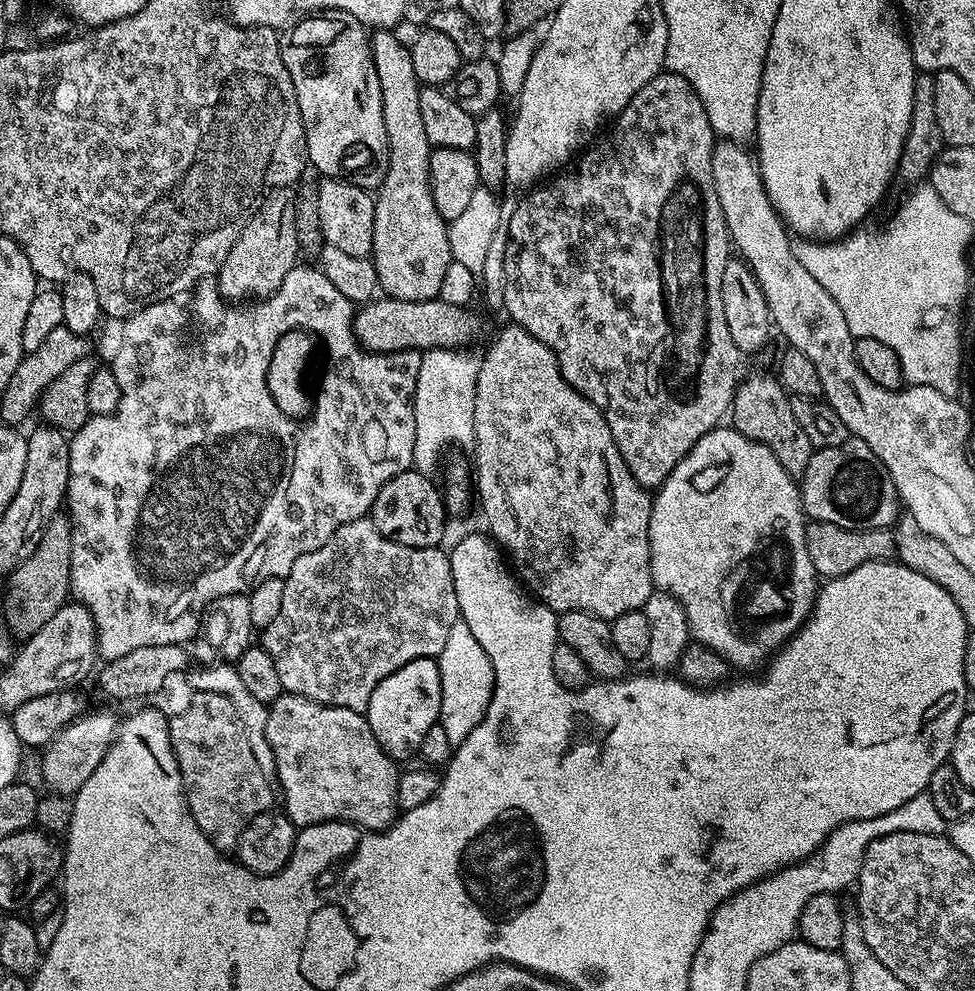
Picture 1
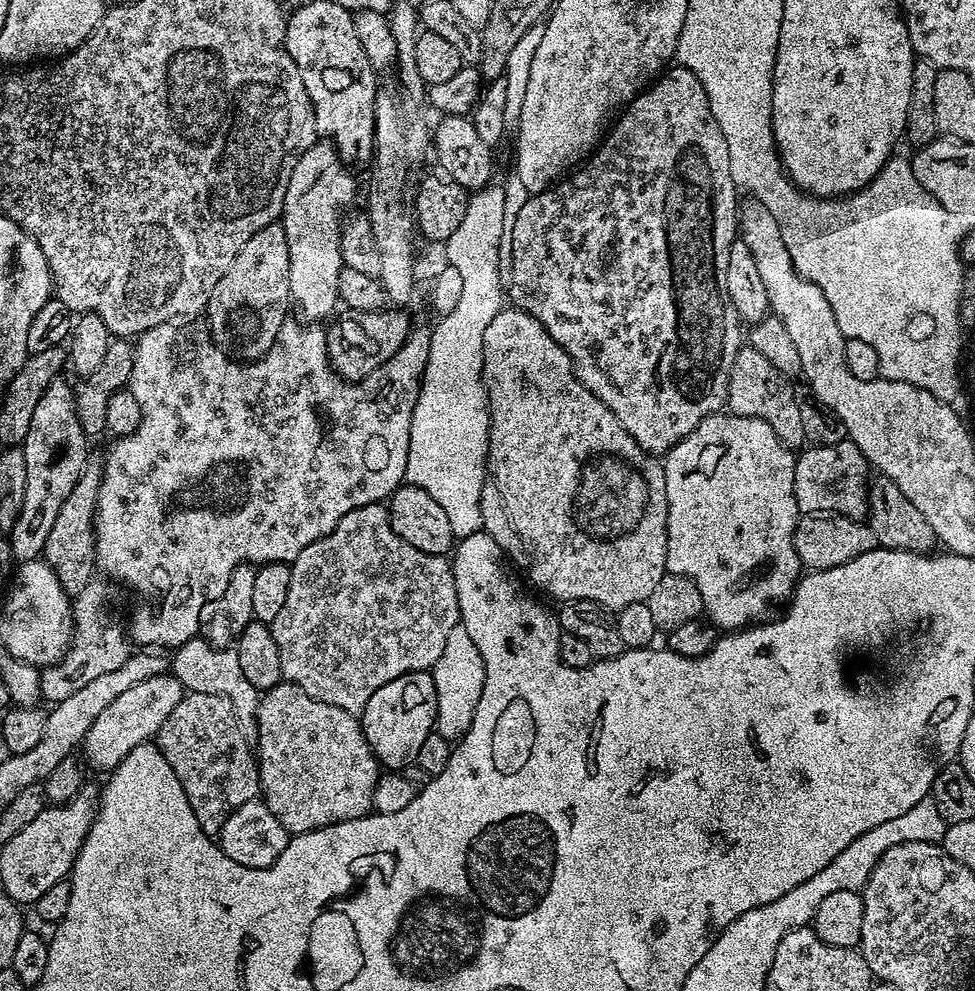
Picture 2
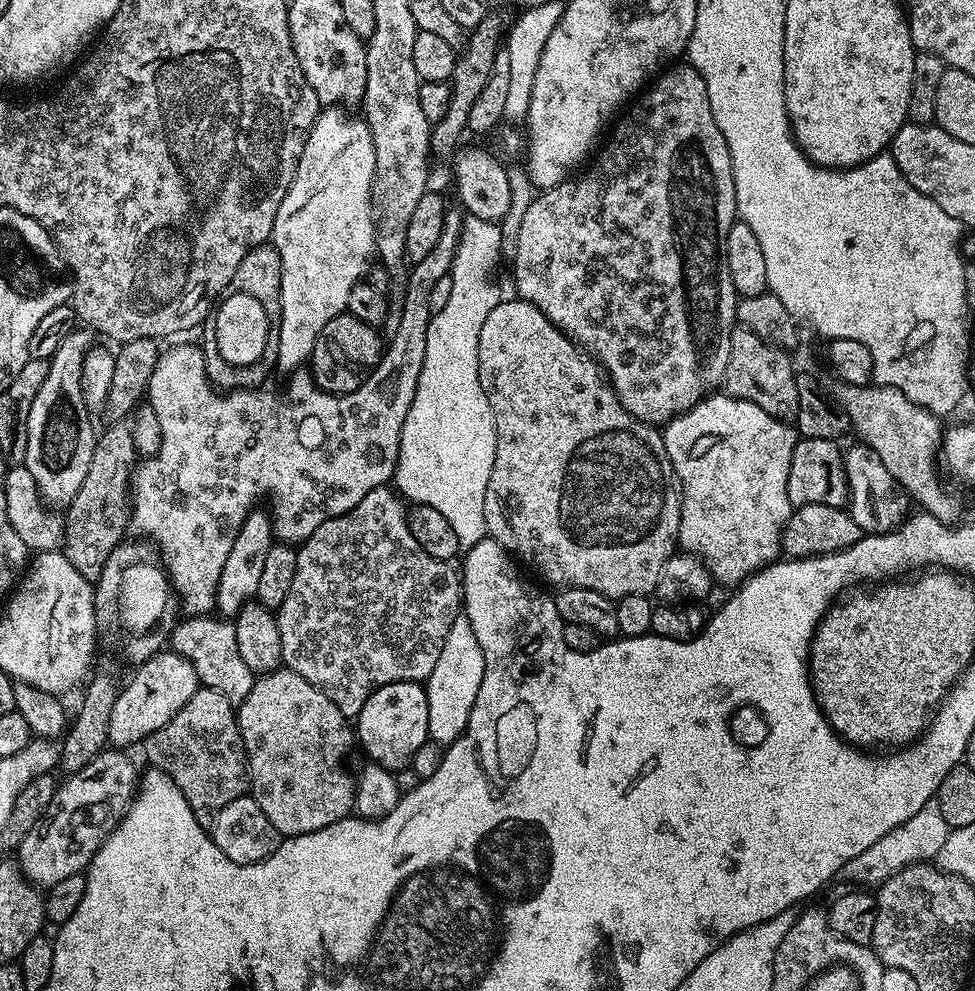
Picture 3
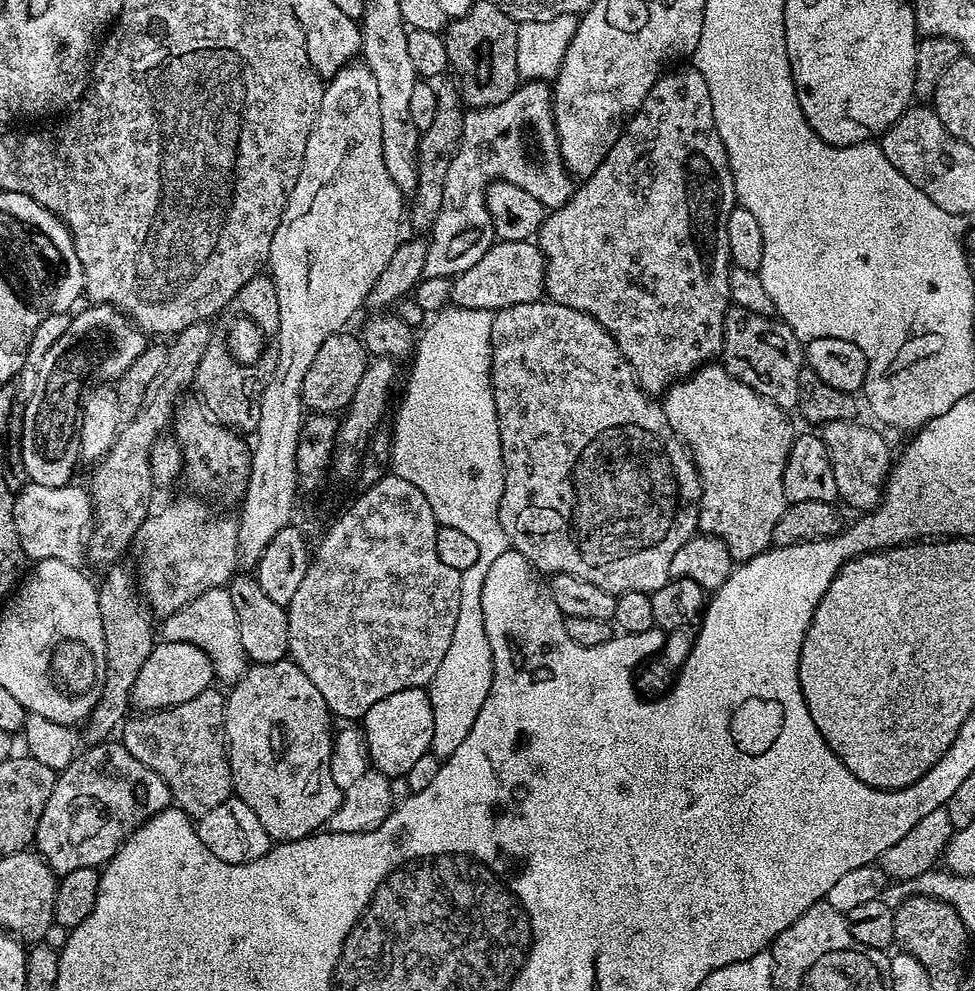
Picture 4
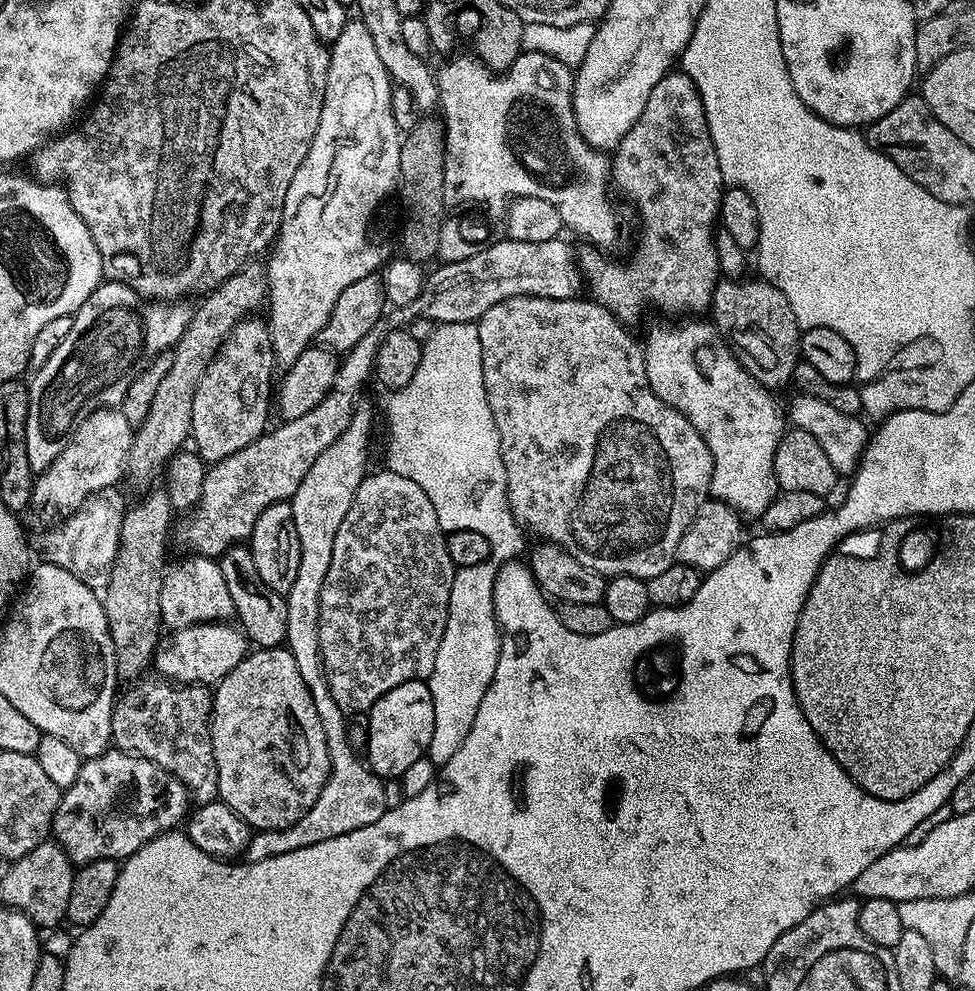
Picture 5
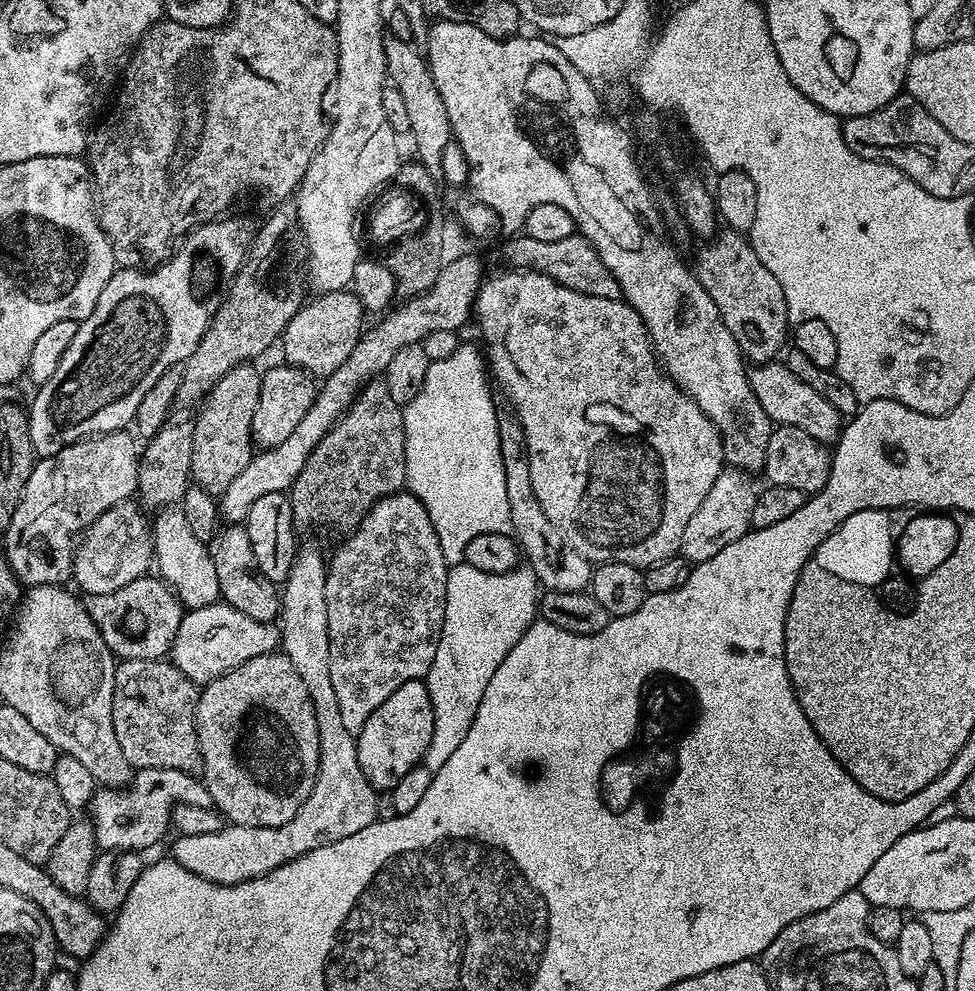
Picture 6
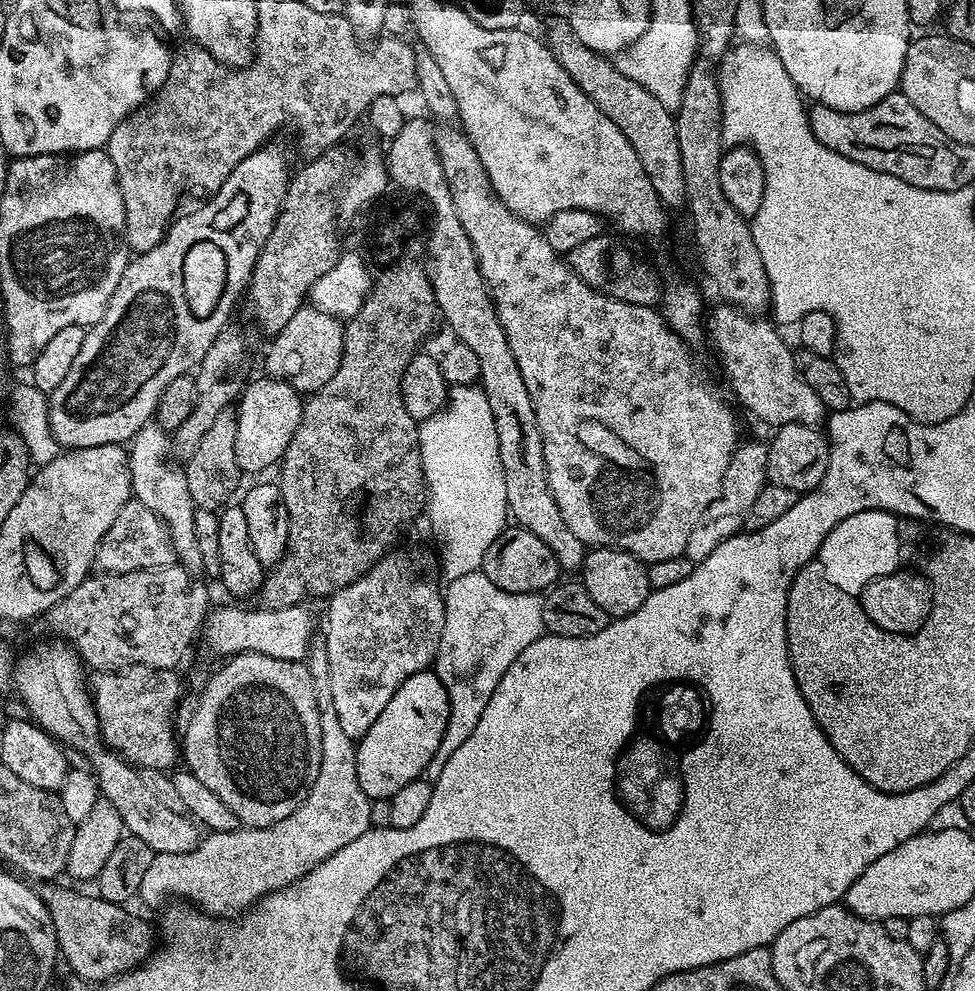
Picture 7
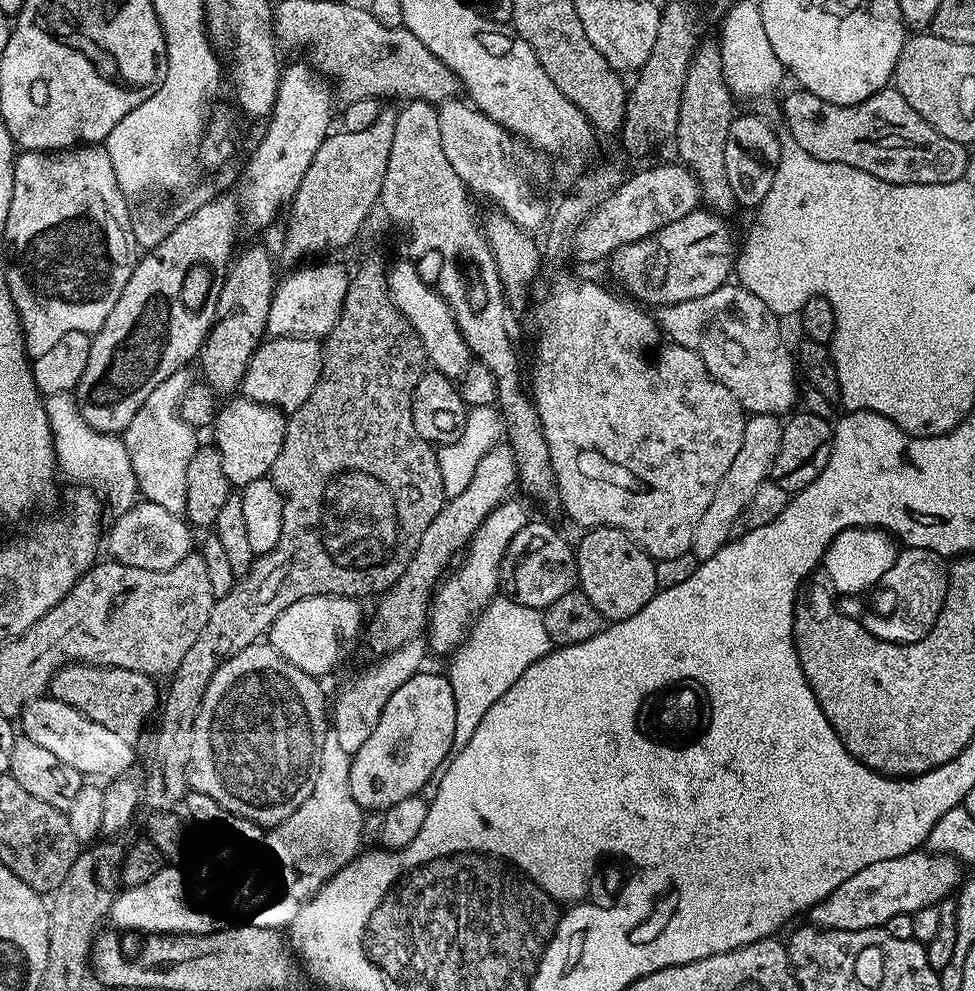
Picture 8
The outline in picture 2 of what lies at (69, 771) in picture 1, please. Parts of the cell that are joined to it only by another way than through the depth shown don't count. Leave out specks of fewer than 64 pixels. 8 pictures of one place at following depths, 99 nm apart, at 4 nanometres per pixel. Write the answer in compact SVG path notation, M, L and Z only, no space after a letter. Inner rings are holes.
M171 674L155 676L154 678L146 678L146 682L138 682L138 686L130 686L130 690L122 690L122 694L118 694L118 698L114 698L114 702L110 702L110 706L106 706L106 710L102 710L102 714L98 714L98 718L94 718L94 722L90 726L90 730L84 736L84 742L82 745L82 753L84 752L85 757L83 756L83 759L86 761L86 764L87 764L86 759L88 759L88 764L90 767L97 768L98 771L104 772L103 774L111 773L112 769L118 767L121 764L121 762L124 761L124 759L126 758L126 754L130 754L130 750L134 750L134 746L138 746L139 744L147 744L147 743L149 743L149 741L151 741L153 739L153 737L155 737L156 733L160 731L162 722L166 722L166 718L170 718L170 710L174 710L174 706L178 706L178 702L180 701L180 699L182 699L182 697L184 697L185 694L186 694L185 688L183 688L182 685L180 685L180 683L178 682L178 678Z

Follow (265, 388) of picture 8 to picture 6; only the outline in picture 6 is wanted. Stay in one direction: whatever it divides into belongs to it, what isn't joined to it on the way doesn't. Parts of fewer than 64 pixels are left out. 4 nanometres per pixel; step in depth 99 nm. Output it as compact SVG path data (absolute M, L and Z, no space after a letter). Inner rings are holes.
M352 290L325 292L315 298L317 300L309 299L307 303L300 307L294 314L294 318L290 318L290 322L284 327L282 337L282 345L284 344L283 359L287 363L311 373L313 377L323 378L338 370L350 356L350 350L354 350L354 346L358 346L360 337L366 331L366 323L364 324L366 309L359 296Z

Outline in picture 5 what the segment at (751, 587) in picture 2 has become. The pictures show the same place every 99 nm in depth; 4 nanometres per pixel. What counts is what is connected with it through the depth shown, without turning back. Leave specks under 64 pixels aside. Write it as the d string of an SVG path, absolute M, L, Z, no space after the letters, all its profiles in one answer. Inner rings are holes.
M680 318L677 324L656 324L648 332L648 344L643 345L644 361L646 362L646 378L650 382L650 390L654 390L654 394L658 394L658 398L662 398L662 402L666 402L674 410L678 410L685 418L694 426L694 430L698 430L698 434L706 442L706 446L712 455L712 487L711 495L717 500L721 500L723 504L728 504L741 517L758 518L766 510L766 506L770 506L770 502L778 494L778 485L776 483L776 475L774 474L774 454L780 439L784 437L786 431L786 416L783 411L776 409L776 400L771 391L759 384L755 378L746 371L738 362L736 353L732 351L727 340L721 336L717 330L715 323L709 322L704 318Z

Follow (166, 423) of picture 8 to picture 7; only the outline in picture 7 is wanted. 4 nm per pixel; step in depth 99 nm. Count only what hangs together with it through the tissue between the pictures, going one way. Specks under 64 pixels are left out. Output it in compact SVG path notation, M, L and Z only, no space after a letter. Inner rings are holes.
M149 422L142 426L142 430L138 430L128 448L132 494L134 499L142 502L142 506L150 506L150 510L158 514L168 531L175 559L189 572L196 574L202 569L202 554L198 554L198 538L194 535L194 514L197 507L190 498L184 468L170 459L169 452L169 433L162 431L159 424Z

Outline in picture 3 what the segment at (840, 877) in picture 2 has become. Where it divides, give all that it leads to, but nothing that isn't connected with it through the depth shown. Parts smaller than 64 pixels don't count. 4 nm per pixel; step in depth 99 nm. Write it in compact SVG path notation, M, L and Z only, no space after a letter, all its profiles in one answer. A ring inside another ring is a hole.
M933 798L930 802L926 802L926 806L922 806L922 810L918 810L918 814L914 814L914 818L902 822L902 826L890 830L886 838L880 838L878 842L874 842L874 846L862 850L858 858L849 862L847 875L852 875L860 883L857 885L879 886L904 868L911 867L912 864L935 861L938 850L942 850L942 842L946 842L949 831L946 818L942 818L942 810Z

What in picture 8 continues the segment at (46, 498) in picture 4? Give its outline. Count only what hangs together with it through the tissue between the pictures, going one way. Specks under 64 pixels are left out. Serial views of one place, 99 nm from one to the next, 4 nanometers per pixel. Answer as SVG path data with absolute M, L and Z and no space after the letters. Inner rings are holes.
M138 502L115 519L112 529L106 532L106 552L108 548L107 555L119 564L138 566L138 570L170 570L170 566L178 566L182 558L194 551L194 532L187 519L170 514L170 510L154 502Z

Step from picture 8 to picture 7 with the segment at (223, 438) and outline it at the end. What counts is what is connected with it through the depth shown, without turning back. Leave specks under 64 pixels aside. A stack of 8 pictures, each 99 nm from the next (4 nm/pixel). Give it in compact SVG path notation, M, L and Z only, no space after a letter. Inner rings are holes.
M249 379L234 408L234 458L238 458L238 466L244 474L264 472L267 468L275 469L279 465L284 458L286 446L290 446L290 438L294 438L294 430L298 430L304 409L301 393L294 386L284 380L263 379Z

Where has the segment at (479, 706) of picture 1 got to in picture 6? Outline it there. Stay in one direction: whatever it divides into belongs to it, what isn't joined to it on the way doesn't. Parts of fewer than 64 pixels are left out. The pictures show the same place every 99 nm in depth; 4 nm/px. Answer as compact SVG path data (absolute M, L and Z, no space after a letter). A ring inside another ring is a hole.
M453 564L446 578L446 614L438 650L426 677L430 702L434 706L434 734L422 761L432 772L442 770L446 762L474 726L478 702L486 694L494 670L502 666L502 658L510 654L514 642L532 625L538 616L538 601L542 595L531 570L517 566L511 572L486 574L469 564Z

